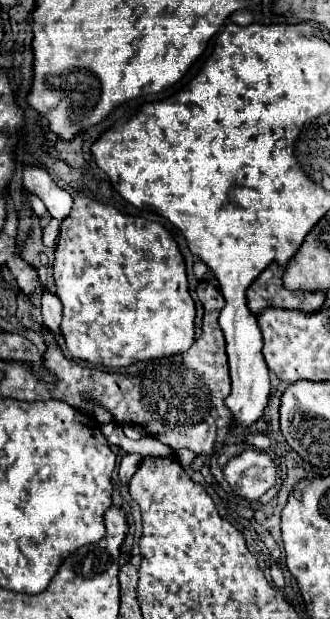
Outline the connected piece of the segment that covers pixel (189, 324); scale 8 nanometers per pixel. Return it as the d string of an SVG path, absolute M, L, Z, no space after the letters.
M84 195L75 197L73 209L61 221L53 279L57 287L55 293L63 303L61 335L75 361L127 367L137 361L187 351L195 341L195 303L189 295L185 261L173 235L161 223L125 215L113 205L97 203Z

